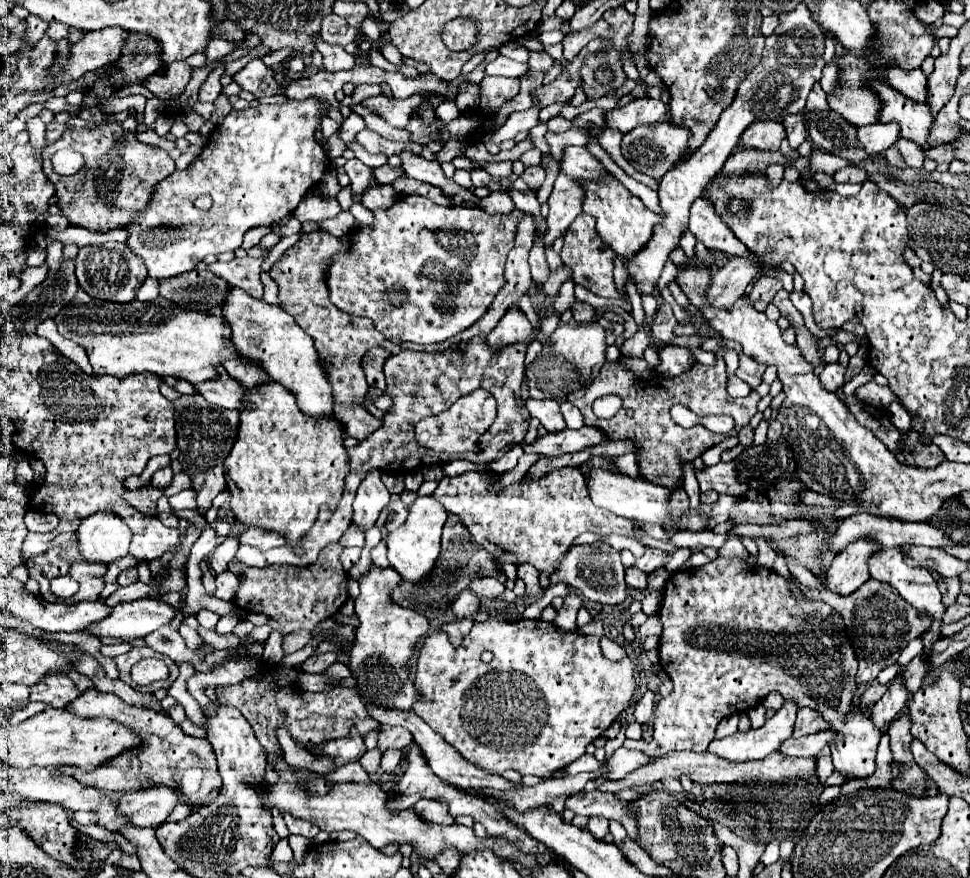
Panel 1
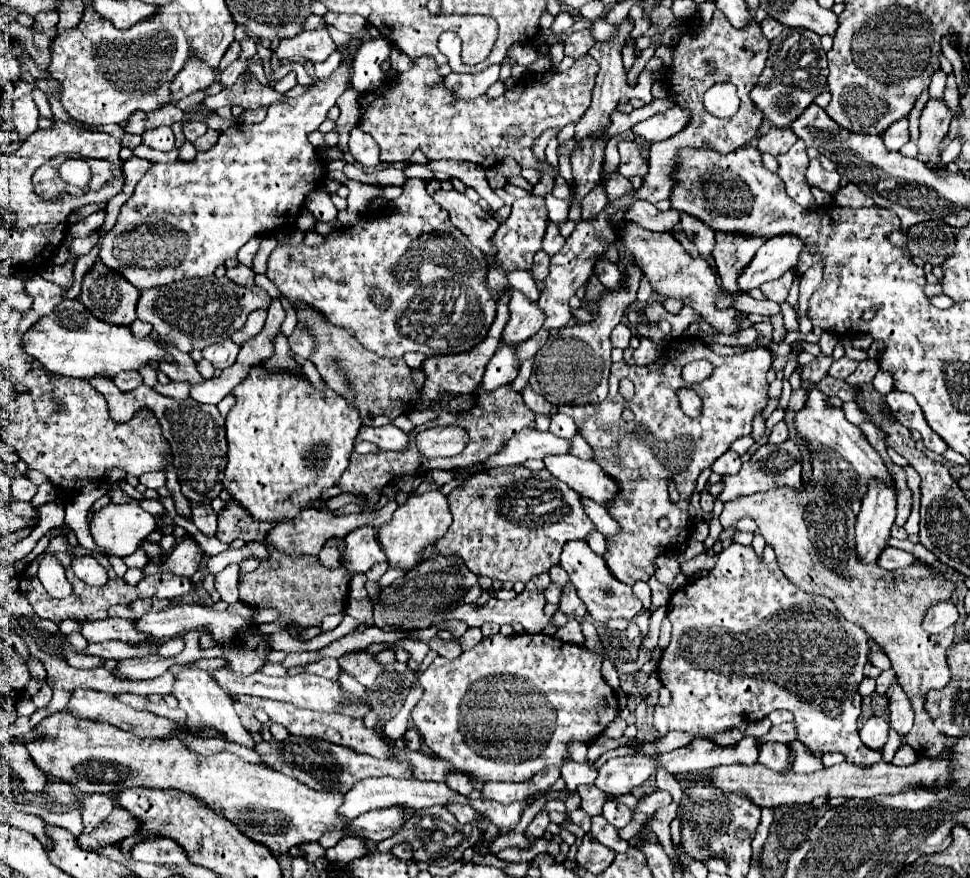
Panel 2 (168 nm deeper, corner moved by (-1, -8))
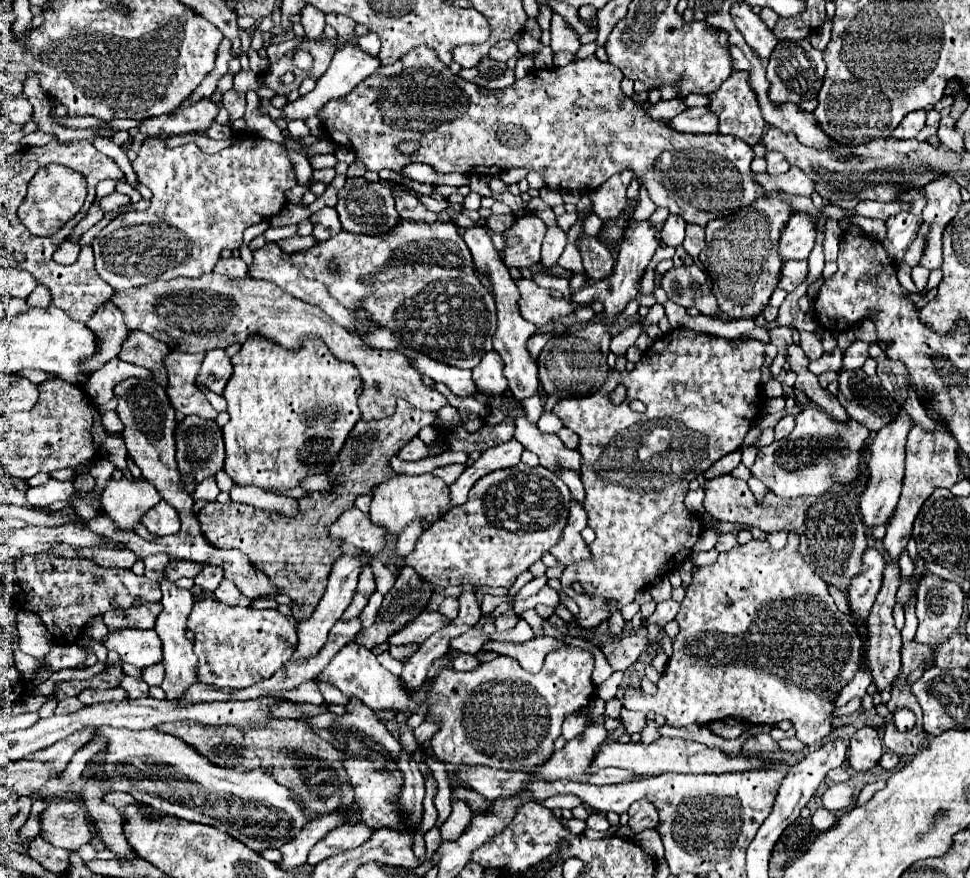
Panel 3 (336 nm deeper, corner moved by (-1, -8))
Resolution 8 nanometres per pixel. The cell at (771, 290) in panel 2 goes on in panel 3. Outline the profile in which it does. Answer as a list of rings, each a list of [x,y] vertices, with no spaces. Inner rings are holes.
[[[787,260],[787,262],[783,264],[783,272],[781,272],[779,288],[791,292],[791,290],[795,290],[799,284],[805,282],[807,274],[809,274],[807,260]]]

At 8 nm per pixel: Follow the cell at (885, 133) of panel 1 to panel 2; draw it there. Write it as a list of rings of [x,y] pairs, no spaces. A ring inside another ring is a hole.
[[[903,118],[903,120],[899,120],[899,122],[895,122],[895,124],[891,124],[881,136],[883,136],[883,144],[885,144],[885,148],[887,150],[891,150],[891,152],[897,152],[907,140],[909,140],[909,130],[907,130],[907,120]]]

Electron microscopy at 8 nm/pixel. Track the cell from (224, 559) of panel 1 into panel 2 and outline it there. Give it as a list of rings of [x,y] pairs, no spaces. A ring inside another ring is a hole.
[[[229,564],[225,570],[215,574],[215,588],[221,594],[221,600],[225,600],[229,604],[239,600],[237,580],[239,580],[239,566],[237,564]]]

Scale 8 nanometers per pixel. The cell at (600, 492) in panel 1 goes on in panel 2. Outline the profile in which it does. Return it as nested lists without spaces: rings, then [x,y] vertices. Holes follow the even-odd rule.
[[[573,454],[551,456],[545,462],[545,468],[567,486],[577,490],[581,496],[601,504],[611,506],[619,494],[619,482],[603,472],[603,468],[593,460],[581,460]]]

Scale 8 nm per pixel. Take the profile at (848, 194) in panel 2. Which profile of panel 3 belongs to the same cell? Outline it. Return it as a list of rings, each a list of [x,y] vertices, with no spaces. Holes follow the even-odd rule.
[[[859,202],[859,206],[855,208],[859,216],[867,216],[867,218],[881,218],[887,220],[891,216],[897,216],[903,210],[909,210],[911,206],[907,206],[905,202]]]

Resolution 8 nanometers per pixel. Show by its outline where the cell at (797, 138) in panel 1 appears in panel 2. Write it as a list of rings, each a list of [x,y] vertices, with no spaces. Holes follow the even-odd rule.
[[[797,140],[787,154],[781,154],[779,158],[779,172],[777,176],[785,182],[787,194],[803,208],[815,208],[815,198],[809,190],[809,184],[805,182],[805,170],[809,166],[809,158],[805,152],[805,144]]]

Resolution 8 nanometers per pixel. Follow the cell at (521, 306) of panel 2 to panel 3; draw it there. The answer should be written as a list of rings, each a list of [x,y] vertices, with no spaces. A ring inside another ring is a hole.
[[[517,278],[519,288],[519,312],[525,320],[535,322],[535,326],[543,328],[553,316],[567,316],[575,310],[571,300],[557,300],[549,290],[537,286],[531,278]]]

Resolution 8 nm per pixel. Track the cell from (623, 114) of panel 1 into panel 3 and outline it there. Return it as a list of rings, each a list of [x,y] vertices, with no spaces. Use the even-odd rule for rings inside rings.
[[[689,108],[683,114],[679,114],[679,118],[671,120],[671,128],[691,134],[719,132],[719,118],[707,108]]]

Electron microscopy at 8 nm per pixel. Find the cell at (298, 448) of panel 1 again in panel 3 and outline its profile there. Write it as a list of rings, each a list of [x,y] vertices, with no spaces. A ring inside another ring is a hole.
[[[251,336],[251,338],[247,338],[247,342],[241,344],[241,350],[231,358],[231,364],[233,364],[233,374],[231,374],[231,378],[225,386],[225,394],[223,394],[223,398],[229,404],[229,422],[223,426],[223,440],[225,440],[225,450],[227,450],[223,470],[231,476],[231,480],[235,484],[241,484],[241,486],[259,486],[263,490],[285,490],[285,488],[299,486],[299,482],[305,476],[311,476],[317,470],[329,470],[331,462],[335,460],[335,454],[339,454],[339,450],[343,446],[343,440],[347,438],[347,434],[351,432],[355,422],[361,418],[357,400],[359,400],[361,390],[363,390],[363,382],[359,378],[357,368],[353,364],[347,364],[347,362],[341,362],[339,358],[335,358],[329,352],[327,344],[319,336],[305,338],[299,350],[285,350],[277,342],[271,342],[271,340],[261,338],[261,336]]]

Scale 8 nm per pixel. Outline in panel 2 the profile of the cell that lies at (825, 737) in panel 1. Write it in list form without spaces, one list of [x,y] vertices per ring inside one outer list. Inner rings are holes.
[[[765,742],[759,748],[759,762],[775,772],[785,772],[791,770],[791,760],[789,760],[789,746],[781,742]]]

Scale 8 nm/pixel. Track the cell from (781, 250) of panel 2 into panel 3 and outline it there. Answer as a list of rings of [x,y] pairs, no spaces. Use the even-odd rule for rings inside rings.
[[[795,212],[781,234],[779,254],[783,254],[783,260],[801,260],[809,256],[813,244],[815,244],[813,218],[807,212]]]

